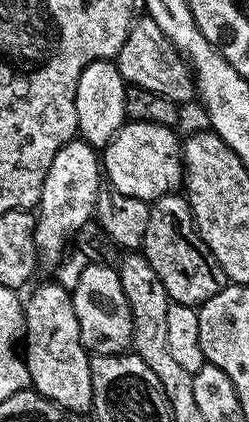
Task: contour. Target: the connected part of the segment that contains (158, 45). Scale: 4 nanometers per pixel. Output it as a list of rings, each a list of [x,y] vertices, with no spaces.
[[[148,17],[135,18],[124,45],[118,50],[116,62],[119,73],[131,87],[152,89],[152,93],[160,93],[179,105],[185,105],[189,99],[195,98],[194,72],[190,64],[174,48],[172,41],[160,33],[160,25]]]

